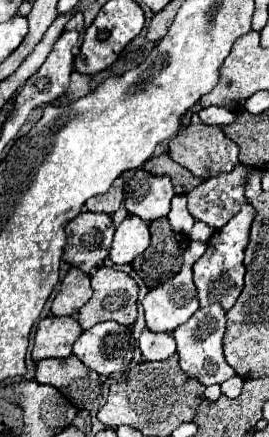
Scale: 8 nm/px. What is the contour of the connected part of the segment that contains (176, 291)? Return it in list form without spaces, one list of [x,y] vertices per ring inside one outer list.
[[[191,242],[189,248],[185,250],[185,262],[183,262],[183,268],[181,272],[169,280],[167,284],[163,286],[157,286],[153,290],[149,290],[149,294],[143,298],[143,308],[145,308],[145,320],[147,320],[147,328],[151,332],[173,332],[177,326],[185,324],[199,308],[199,302],[197,302],[197,294],[195,294],[195,284],[193,284],[193,270],[191,266],[203,256],[205,252],[205,244],[203,242]]]

